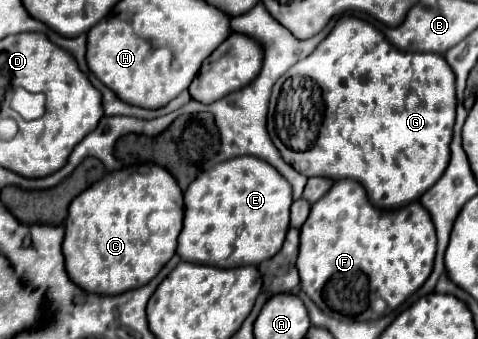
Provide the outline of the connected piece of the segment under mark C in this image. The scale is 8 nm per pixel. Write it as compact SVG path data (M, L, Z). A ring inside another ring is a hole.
M145 162L105 174L69 206L65 266L75 284L95 294L121 294L147 284L169 262L183 224L183 192L171 172Z

